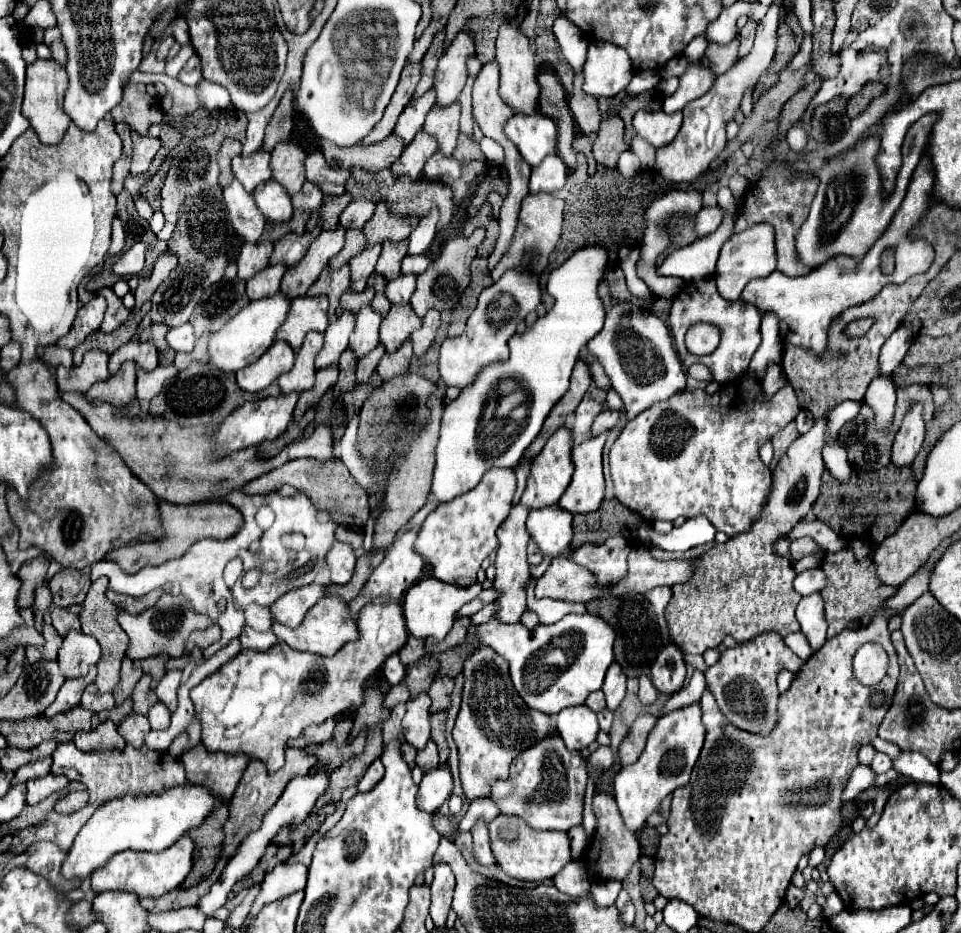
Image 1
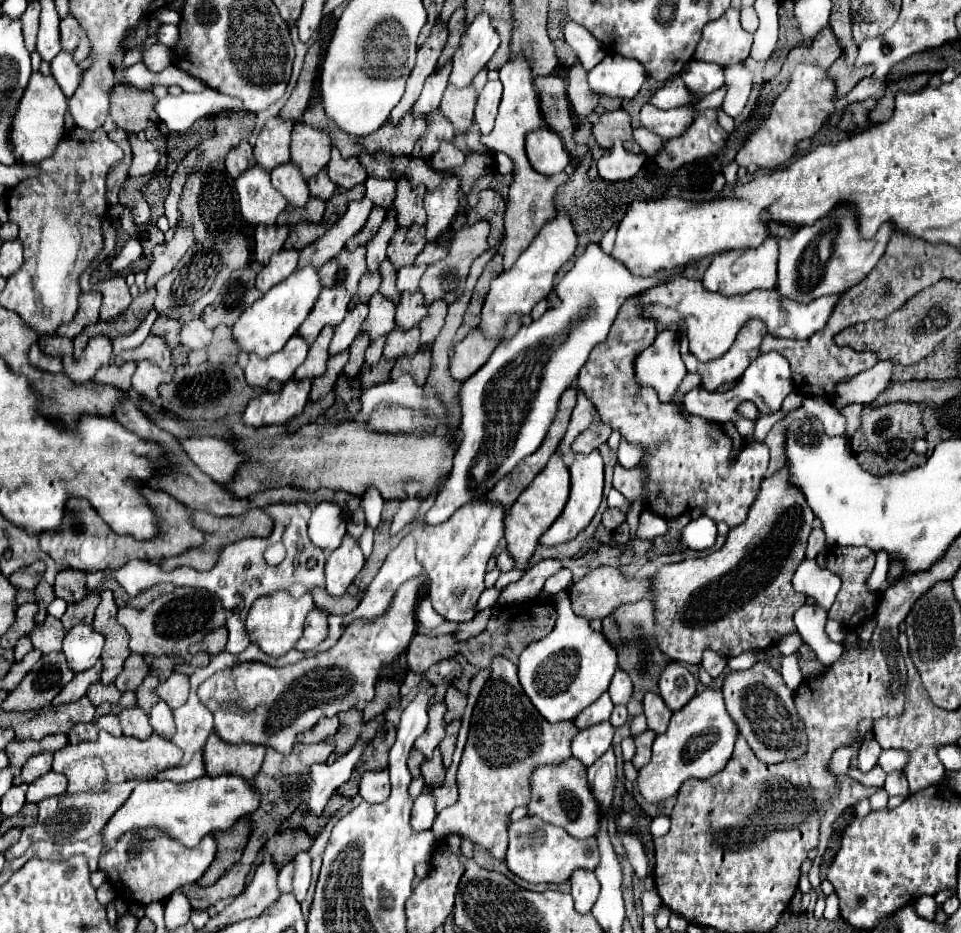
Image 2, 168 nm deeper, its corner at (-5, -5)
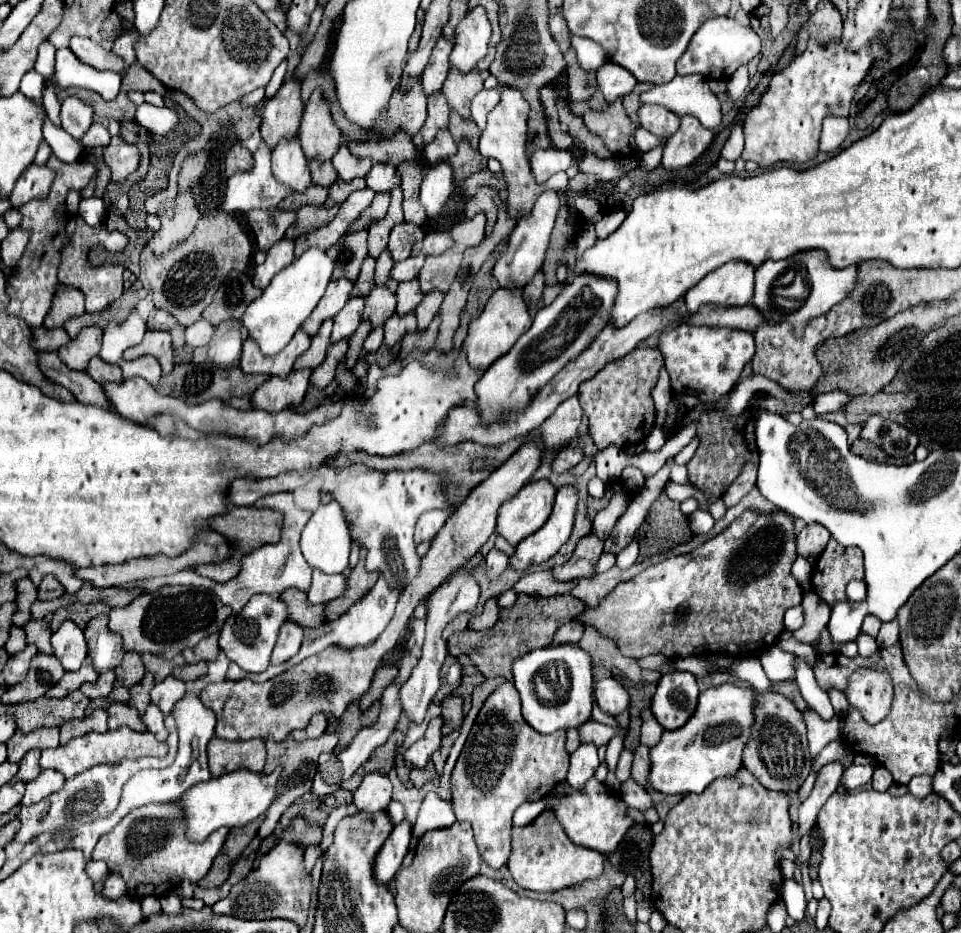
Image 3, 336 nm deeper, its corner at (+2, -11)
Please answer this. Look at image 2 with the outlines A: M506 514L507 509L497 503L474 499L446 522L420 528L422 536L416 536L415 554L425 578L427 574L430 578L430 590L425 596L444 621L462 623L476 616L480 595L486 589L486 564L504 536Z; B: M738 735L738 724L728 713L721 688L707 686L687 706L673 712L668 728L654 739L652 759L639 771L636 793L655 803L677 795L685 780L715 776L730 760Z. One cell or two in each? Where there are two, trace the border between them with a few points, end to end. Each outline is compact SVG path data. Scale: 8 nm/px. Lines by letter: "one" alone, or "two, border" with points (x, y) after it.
A: one
B: one

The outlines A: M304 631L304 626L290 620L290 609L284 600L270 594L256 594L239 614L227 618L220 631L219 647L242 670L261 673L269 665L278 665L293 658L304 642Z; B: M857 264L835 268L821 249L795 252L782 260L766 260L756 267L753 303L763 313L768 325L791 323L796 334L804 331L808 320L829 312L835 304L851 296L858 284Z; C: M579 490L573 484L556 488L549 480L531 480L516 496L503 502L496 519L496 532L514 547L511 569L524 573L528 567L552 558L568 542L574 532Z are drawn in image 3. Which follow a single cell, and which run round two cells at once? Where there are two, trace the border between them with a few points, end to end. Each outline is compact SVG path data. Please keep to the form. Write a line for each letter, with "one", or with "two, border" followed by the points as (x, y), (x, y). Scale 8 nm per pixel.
A: two, border (289, 618), (278, 631), (270, 656), (271, 664)
B: one
C: two, border (558, 488), (555, 493), (552, 509), (543, 525), (514, 547)

